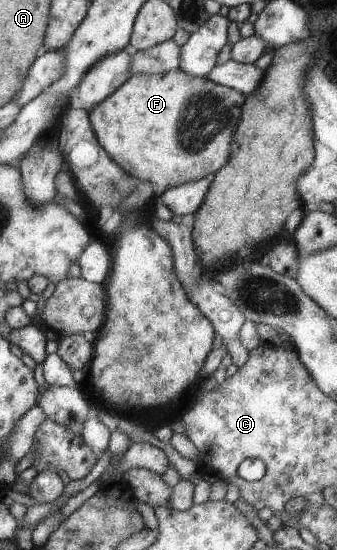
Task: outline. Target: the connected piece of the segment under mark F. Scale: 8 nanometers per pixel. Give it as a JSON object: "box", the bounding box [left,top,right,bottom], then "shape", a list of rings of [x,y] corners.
{"box":[89,70,244,189],"shape":[[[175,70],[159,73],[156,75],[132,75],[110,96],[102,100],[89,114],[91,128],[97,139],[97,144],[102,148],[107,156],[122,168],[136,182],[148,182],[158,186],[164,186],[165,189],[185,184],[189,181],[196,181],[201,177],[212,174],[214,170],[222,168],[224,162],[228,160],[228,146],[230,146],[230,134],[232,134],[232,126],[236,124],[236,120],[240,119],[241,107],[244,103],[244,96],[236,90],[213,84],[205,77],[194,77],[184,72]]]}

